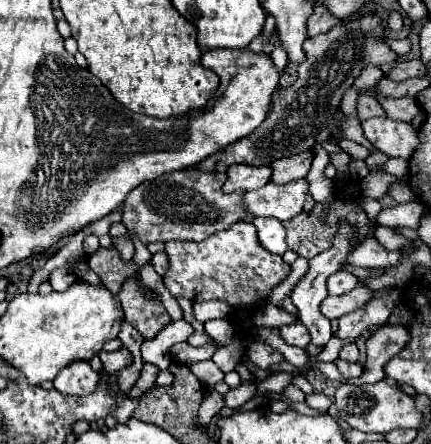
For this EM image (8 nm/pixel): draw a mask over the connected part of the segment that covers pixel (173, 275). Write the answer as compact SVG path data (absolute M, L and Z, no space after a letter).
M248 221L232 225L230 229L208 237L206 241L168 241L164 247L170 269L164 275L166 289L176 297L184 297L190 301L210 301L218 299L228 303L234 309L234 323L240 329L240 335L248 337L254 329L254 311L260 311L262 301L272 295L274 287L278 287L292 267L284 263L282 255L274 255L266 251L258 243L256 227Z

